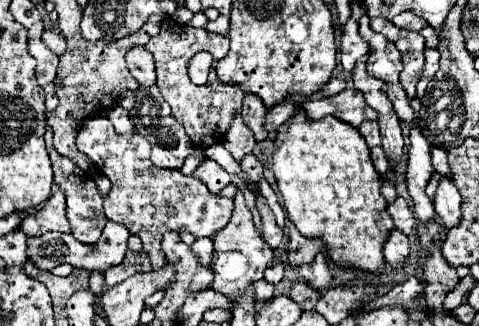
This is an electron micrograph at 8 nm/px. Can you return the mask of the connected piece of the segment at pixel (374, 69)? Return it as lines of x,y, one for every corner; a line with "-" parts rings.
363,16
359,20
359,36
369,42
367,72
379,80
397,84
403,62
401,62
401,52
395,48
395,44
391,44
381,34
375,34
369,28
369,16

